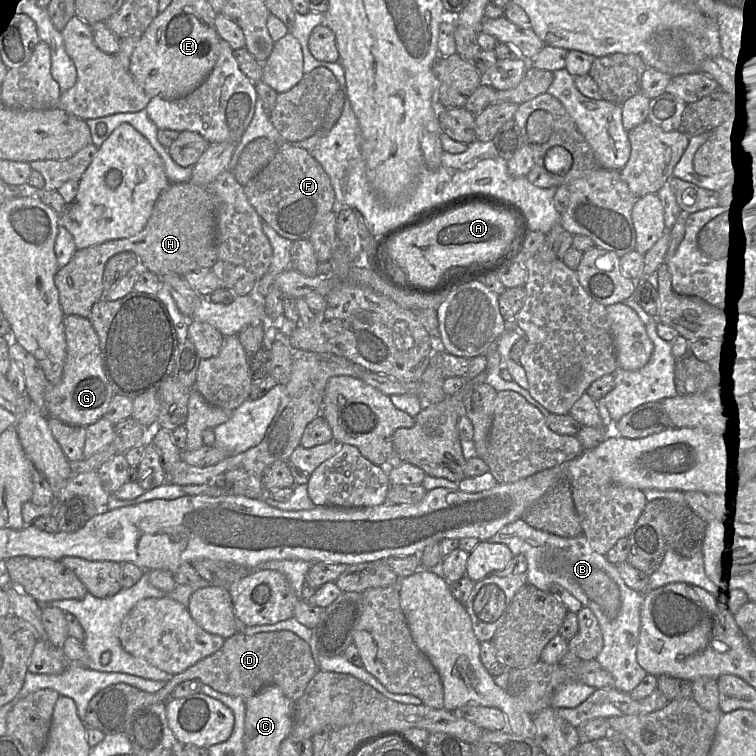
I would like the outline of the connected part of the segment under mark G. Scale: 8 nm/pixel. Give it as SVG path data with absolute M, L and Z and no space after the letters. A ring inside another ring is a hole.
M66 315L63 318L66 358L61 380L47 385L44 402L47 417L74 426L88 426L102 418L114 395L102 364L99 338L88 318Z

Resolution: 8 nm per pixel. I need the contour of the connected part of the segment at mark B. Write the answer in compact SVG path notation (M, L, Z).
M521 518L507 524L486 541L502 543L514 556L526 558L527 583L542 591L548 591L552 585L560 585L594 613L603 638L603 648L596 661L612 675L616 689L630 693L647 676L647 671L639 665L636 657L645 593L628 587L617 565L594 551L583 534L573 538L557 536L535 529Z

